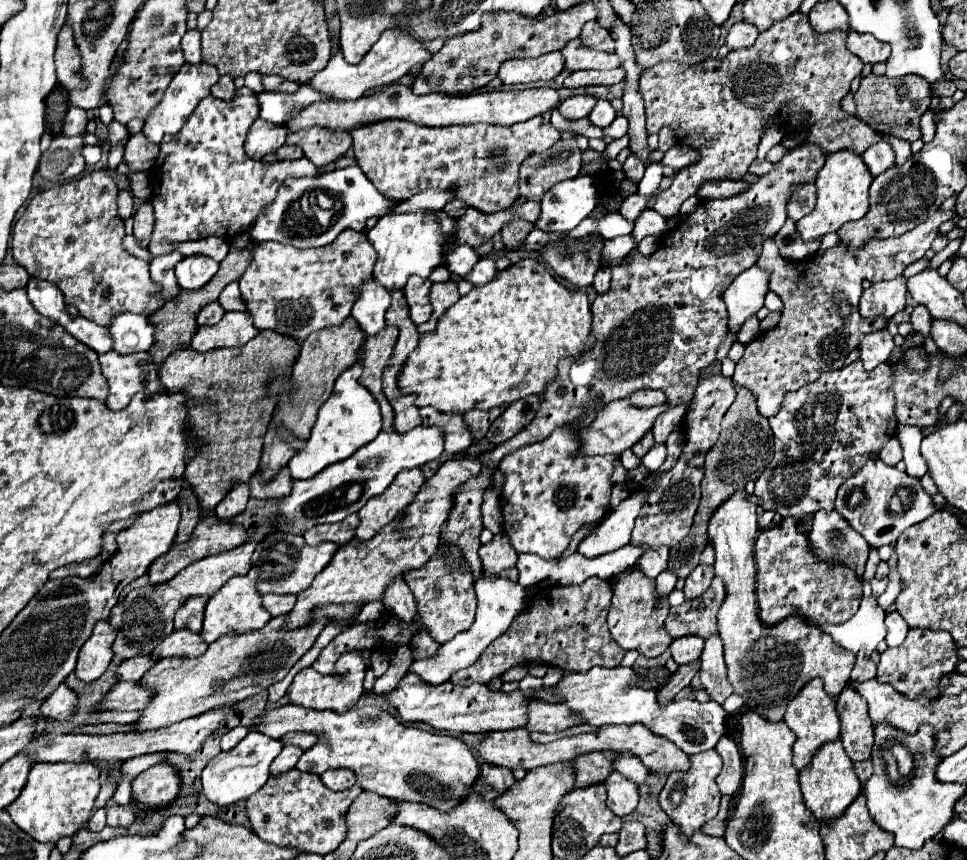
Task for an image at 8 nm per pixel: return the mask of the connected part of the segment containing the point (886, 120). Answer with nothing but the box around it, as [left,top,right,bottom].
[855,74,931,142]

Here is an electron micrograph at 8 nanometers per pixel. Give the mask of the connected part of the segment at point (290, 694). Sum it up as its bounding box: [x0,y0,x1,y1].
[287,652,365,714]

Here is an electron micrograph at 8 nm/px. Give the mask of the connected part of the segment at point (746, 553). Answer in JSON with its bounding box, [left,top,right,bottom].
[707,488,855,722]

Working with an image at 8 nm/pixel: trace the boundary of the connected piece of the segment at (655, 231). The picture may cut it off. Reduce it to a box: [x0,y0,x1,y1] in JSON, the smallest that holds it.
[631,208,667,244]

